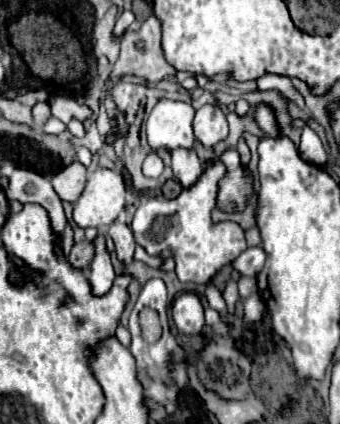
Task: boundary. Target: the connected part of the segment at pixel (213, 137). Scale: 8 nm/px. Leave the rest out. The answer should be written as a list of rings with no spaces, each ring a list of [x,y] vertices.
[[[205,104],[197,110],[193,128],[195,128],[195,138],[205,148],[215,148],[219,142],[223,142],[229,136],[225,114],[221,112],[221,108],[211,104]]]

